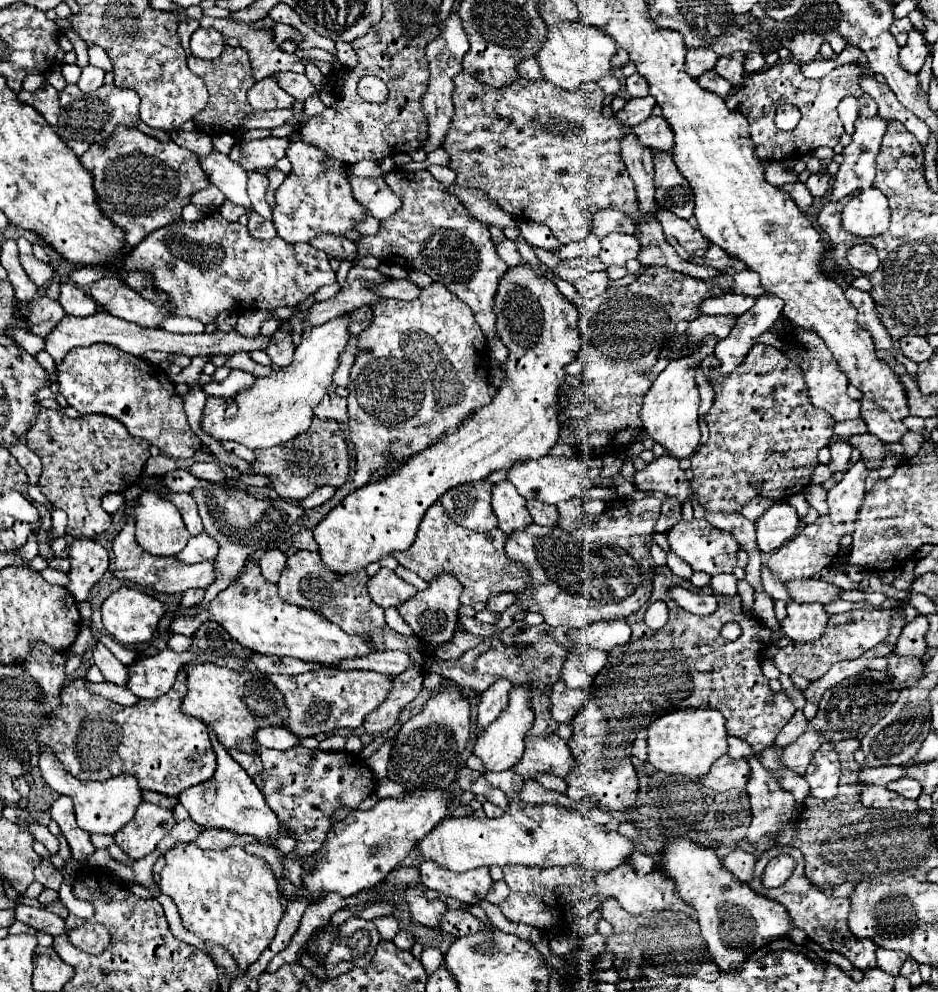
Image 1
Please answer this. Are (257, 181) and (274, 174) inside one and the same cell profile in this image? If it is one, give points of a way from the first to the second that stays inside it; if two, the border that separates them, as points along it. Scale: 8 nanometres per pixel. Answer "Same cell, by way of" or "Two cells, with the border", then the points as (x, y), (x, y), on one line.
Two cells, with the border (266, 175), (270, 181), (270, 187), (268, 190), (267, 198), (268, 202), (272, 206)

